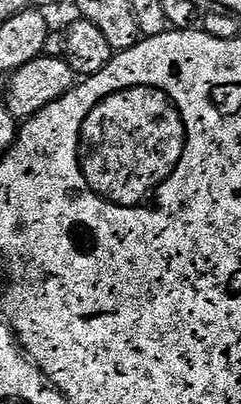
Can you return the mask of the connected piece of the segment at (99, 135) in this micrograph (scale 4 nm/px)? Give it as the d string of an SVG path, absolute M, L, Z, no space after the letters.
M122 86L118 90L110 90L110 94L102 94L90 110L86 110L86 118L82 118L82 126L74 130L74 142L82 146L110 146L110 150L74 150L78 154L78 170L178 170L182 166L182 158L186 158L186 150L190 150L190 126L186 126L186 114L182 114L182 106L154 106L160 96L148 90L140 90L142 86L132 86L132 92L122 94Z

